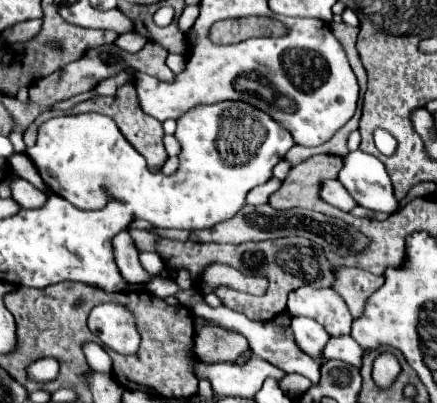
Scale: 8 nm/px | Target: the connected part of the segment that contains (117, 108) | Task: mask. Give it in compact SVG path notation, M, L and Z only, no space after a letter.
M124 83L122 87L118 87L116 97L118 97L118 99L92 97L92 99L80 103L78 107L74 107L74 109L78 109L78 111L74 111L74 113L96 111L96 113L102 113L102 115L112 117L112 119L116 121L118 129L122 131L122 135L130 141L130 145L146 159L148 169L150 169L150 171L160 171L162 165L164 165L164 161L168 159L168 153L166 153L166 149L164 149L164 145L162 145L162 137L164 137L164 133L162 133L162 123L158 123L154 117L150 117L150 115L146 115L146 113L142 111L142 107L140 107L140 103L138 103L138 95L136 95L134 83Z

